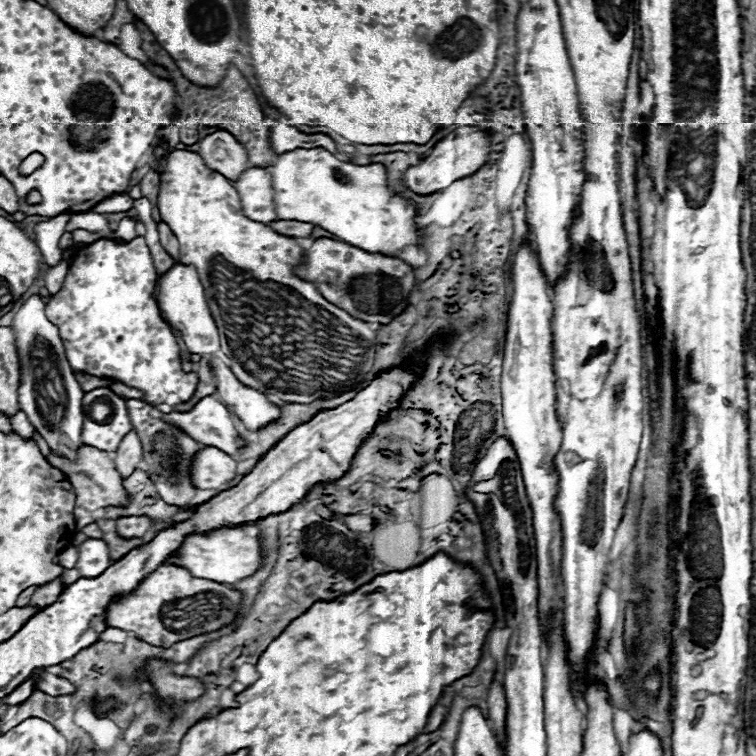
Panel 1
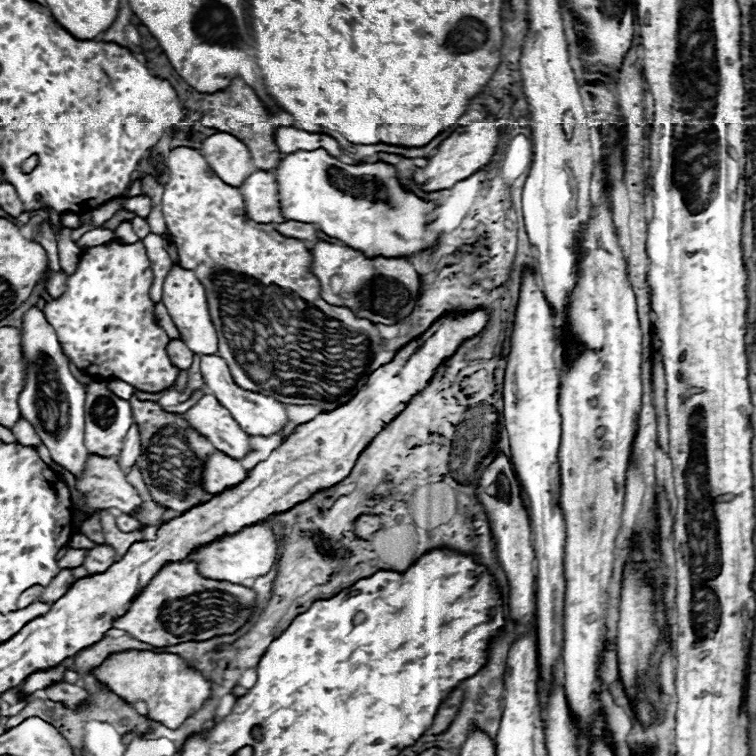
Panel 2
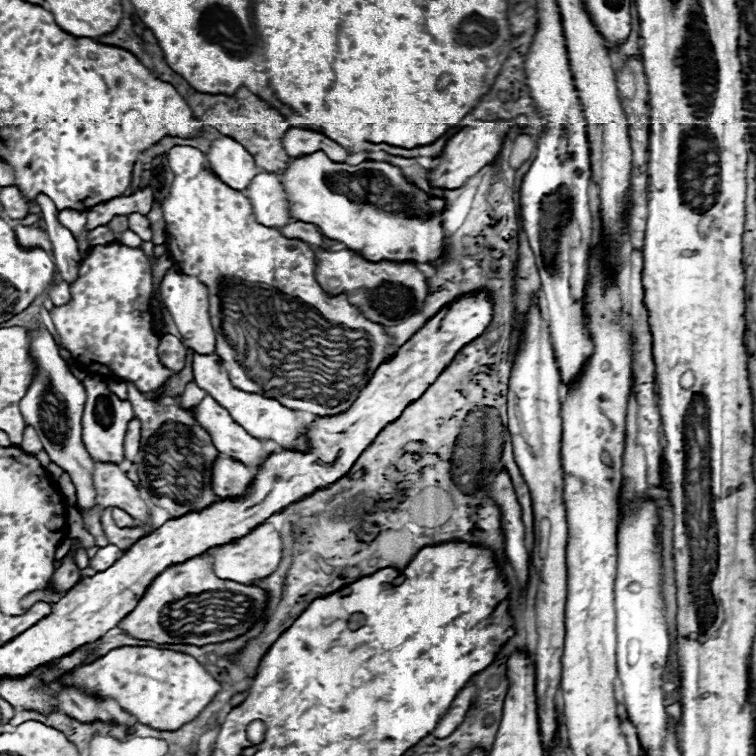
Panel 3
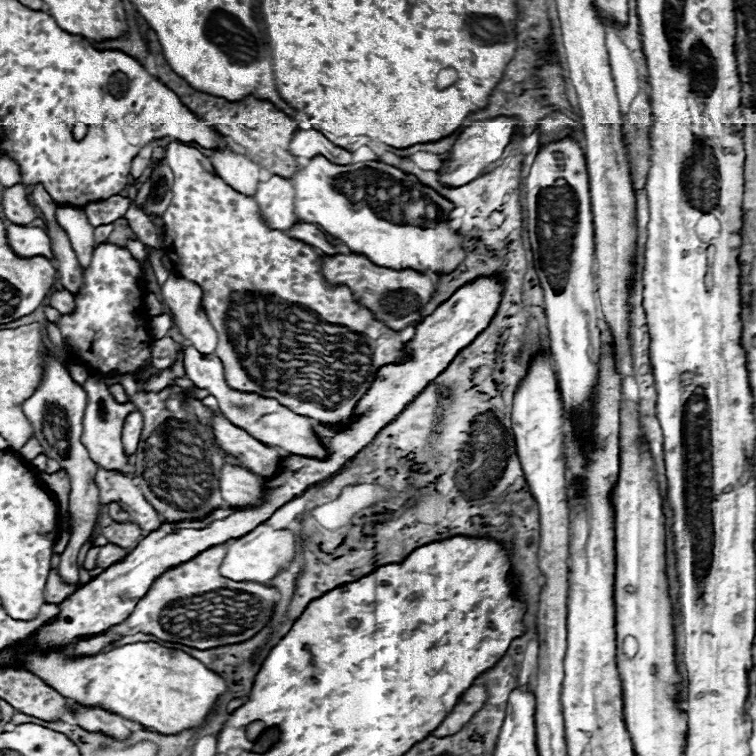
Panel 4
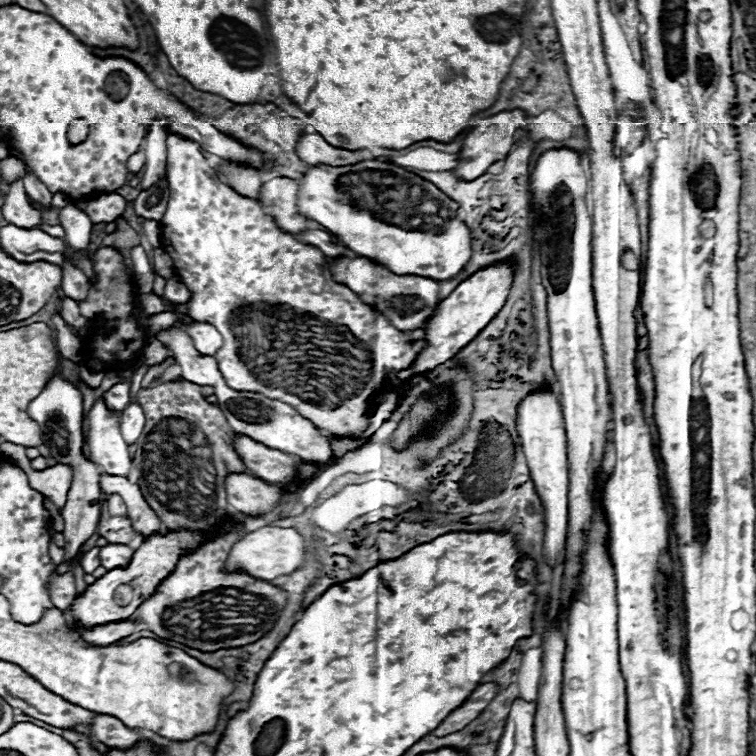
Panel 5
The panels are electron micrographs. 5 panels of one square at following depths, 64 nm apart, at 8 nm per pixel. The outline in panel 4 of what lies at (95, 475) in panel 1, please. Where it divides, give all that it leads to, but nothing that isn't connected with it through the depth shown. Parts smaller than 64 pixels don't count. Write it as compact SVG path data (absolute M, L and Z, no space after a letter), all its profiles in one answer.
M100 468L96 474L96 482L100 488L100 500L104 504L120 502L122 508L130 514L130 520L142 530L142 534L150 534L162 526L156 510L146 502L140 488L132 484L126 474Z

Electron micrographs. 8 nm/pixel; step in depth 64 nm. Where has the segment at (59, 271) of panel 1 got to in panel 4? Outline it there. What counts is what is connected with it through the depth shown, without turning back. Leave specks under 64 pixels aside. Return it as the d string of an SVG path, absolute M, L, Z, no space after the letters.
M60 290L60 292L54 292L50 296L50 306L56 308L60 314L72 314L76 304L74 304L74 296L68 292L68 290Z

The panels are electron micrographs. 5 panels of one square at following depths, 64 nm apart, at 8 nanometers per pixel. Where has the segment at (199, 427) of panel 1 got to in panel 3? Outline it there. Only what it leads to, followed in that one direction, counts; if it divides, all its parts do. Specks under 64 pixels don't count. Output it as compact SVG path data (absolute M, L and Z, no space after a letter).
M206 396L194 414L200 426L206 426L206 432L212 436L214 446L230 458L240 460L242 464L258 468L272 452L266 452L260 440L252 438L242 426L238 426L230 414L214 402L214 398Z

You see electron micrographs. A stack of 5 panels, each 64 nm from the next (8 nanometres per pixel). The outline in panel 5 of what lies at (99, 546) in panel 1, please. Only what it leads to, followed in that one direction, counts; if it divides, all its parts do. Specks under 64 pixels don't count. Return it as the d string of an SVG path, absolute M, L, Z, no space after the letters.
M108 544L100 548L100 562L108 570L126 566L132 560L132 556L134 556L134 548L130 548L128 544Z

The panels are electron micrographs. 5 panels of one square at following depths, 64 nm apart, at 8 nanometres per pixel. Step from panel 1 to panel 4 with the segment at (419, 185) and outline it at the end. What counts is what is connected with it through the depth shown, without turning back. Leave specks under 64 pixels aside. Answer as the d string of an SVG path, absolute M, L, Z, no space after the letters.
M500 116L496 120L482 120L468 126L454 142L454 148L450 150L450 158L446 166L440 168L440 182L446 186L462 186L478 178L484 168L488 168L492 162L502 158L506 146L510 144L510 136L518 126L520 122L516 118L506 118L506 116Z

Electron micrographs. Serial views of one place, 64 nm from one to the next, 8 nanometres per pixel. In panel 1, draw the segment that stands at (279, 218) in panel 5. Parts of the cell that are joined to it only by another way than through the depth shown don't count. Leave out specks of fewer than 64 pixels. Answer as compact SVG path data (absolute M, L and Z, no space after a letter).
M250 168L246 170L234 188L240 194L242 212L246 218L268 224L278 220L276 206L274 206L274 188L272 176L264 168Z

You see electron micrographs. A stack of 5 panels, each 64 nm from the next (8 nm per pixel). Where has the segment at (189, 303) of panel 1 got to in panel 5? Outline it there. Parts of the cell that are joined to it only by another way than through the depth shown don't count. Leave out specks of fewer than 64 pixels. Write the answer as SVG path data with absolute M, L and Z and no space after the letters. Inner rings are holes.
M170 278L166 282L166 288L164 288L164 300L166 302L174 302L174 304L186 304L190 298L190 292L188 288L178 280L178 278ZM194 322L194 326L186 326L184 330L190 334L196 350L204 356L214 356L224 344L218 330L214 330L214 326L210 326L210 324Z

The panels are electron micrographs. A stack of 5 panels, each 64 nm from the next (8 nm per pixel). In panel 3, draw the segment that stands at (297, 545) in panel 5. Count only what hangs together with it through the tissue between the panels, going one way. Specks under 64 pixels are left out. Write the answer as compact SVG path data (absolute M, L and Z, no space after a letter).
M262 524L256 526L250 534L236 538L234 542L216 546L212 550L208 550L206 554L214 554L216 556L216 576L222 580L234 580L240 584L252 584L256 580L264 580L268 578L278 564L264 564L264 558L282 558L282 538L280 534L270 526L270 524Z

